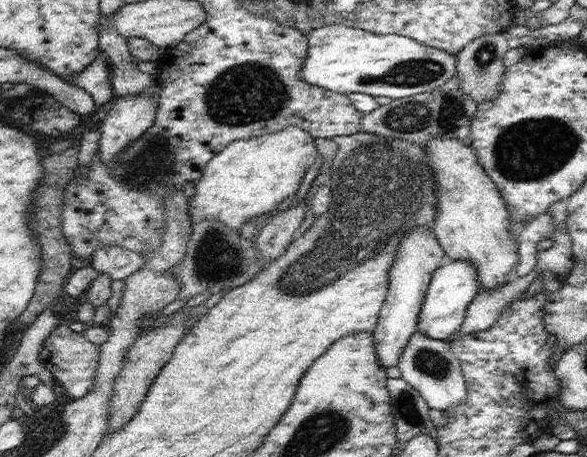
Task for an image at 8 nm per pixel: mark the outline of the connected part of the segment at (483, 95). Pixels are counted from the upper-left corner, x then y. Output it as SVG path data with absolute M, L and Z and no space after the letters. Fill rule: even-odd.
M495 32L475 38L457 54L457 72L461 79L459 87L472 100L479 104L488 100L495 100L498 97L499 85L503 80L506 66L503 63L503 56L510 48L507 45L508 38L505 33Z

